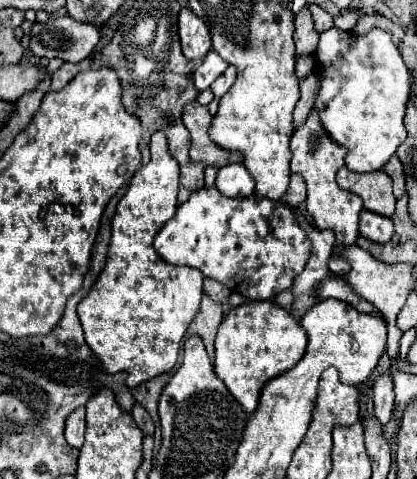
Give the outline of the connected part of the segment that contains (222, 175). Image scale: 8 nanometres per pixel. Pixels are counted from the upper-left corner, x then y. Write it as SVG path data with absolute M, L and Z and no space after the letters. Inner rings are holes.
M235 163L219 169L215 187L219 189L221 195L227 195L231 199L245 199L253 193L255 181L241 163Z

